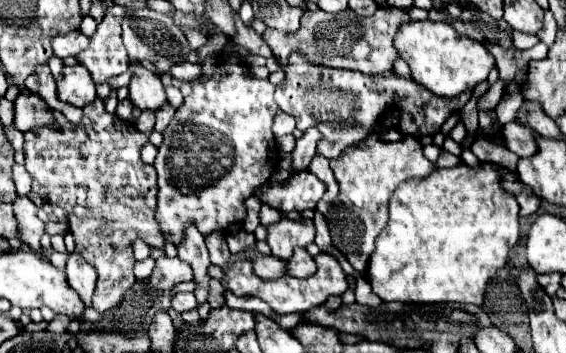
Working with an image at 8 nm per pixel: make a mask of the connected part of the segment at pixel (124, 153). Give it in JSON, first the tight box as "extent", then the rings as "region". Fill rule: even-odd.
{"extent":[24,98,164,312],"region":[[[96,98],[96,102],[90,102],[84,106],[82,124],[72,124],[62,112],[52,110],[52,116],[58,126],[40,126],[36,130],[28,130],[24,134],[24,154],[26,154],[26,170],[32,178],[40,182],[40,186],[48,188],[48,204],[60,206],[64,212],[68,212],[68,226],[76,240],[76,252],[82,254],[98,272],[98,282],[92,298],[92,308],[98,312],[106,312],[114,308],[124,292],[132,288],[136,282],[134,278],[134,256],[132,256],[132,242],[136,238],[142,238],[150,246],[164,248],[164,236],[160,234],[160,226],[156,226],[156,170],[154,166],[148,166],[140,160],[140,148],[146,144],[146,136],[126,120],[120,120],[116,114],[108,114],[104,110],[104,100]],[[74,206],[86,206],[90,208],[90,214],[78,218],[74,216]]]}

